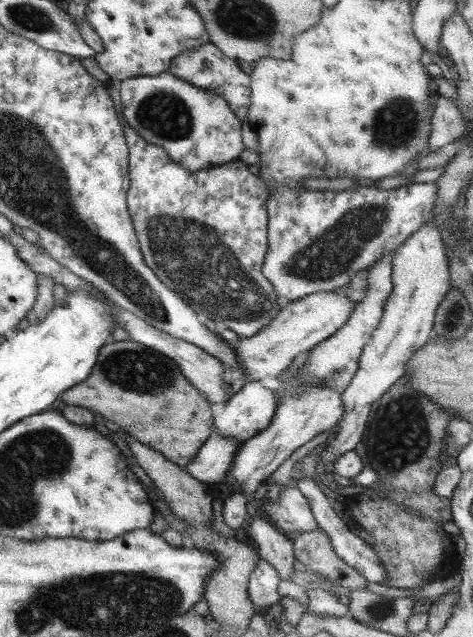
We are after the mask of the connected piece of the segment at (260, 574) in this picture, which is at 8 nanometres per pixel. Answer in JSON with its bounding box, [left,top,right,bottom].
[247,558,281,615]

